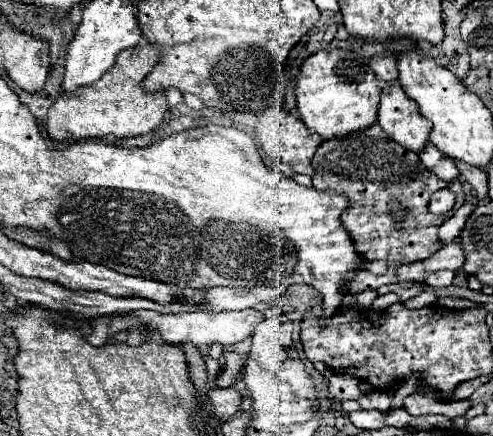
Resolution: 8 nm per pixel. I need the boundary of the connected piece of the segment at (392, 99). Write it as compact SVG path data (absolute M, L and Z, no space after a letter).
M398 80L382 86L378 124L400 146L406 146L406 150L414 152L420 152L422 146L426 146L432 130L430 120L420 114L418 104L404 94Z

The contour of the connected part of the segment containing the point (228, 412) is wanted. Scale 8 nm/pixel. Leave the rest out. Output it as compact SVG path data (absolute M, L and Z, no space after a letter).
M212 388L208 392L208 398L220 420L230 420L240 410L242 402L242 394L234 388Z

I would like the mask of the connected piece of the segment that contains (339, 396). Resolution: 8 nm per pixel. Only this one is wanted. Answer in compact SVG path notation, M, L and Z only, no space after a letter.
M332 374L328 384L328 400L330 402L344 402L344 400L358 400L362 402L364 394L358 388L358 380L350 378L348 374Z

